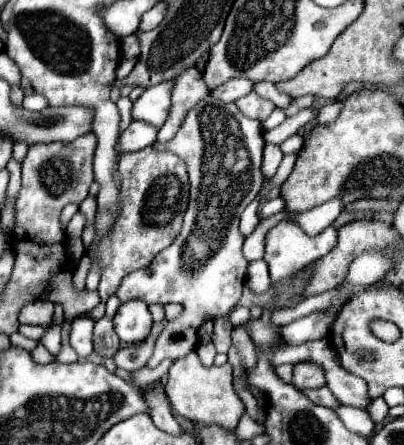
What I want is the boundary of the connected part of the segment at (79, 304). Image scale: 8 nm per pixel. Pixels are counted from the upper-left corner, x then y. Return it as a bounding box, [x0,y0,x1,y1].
[41,270,99,320]

